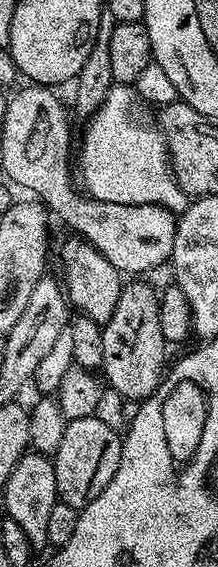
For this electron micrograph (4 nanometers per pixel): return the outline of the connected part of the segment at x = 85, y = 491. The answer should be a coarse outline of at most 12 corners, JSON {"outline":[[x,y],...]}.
{"outline":[[98,415],[68,420],[57,494],[82,510],[109,486],[123,442]]}

